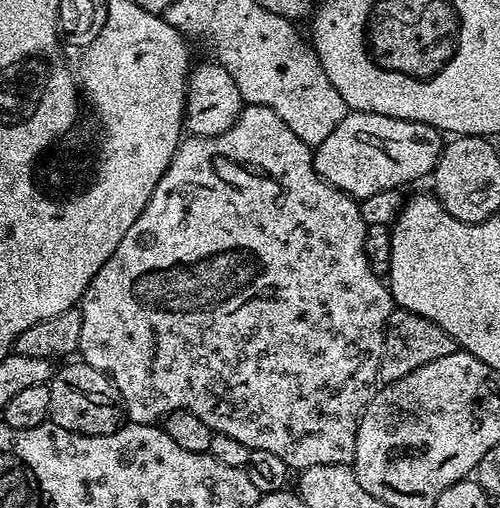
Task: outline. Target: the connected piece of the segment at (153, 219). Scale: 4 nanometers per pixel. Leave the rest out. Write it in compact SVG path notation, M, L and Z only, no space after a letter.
M245 105L226 132L209 138L188 136L181 141L162 180L158 180L150 200L146 200L146 208L142 208L138 220L134 220L134 224L126 228L126 236L122 236L110 260L106 260L106 264L98 268L94 280L90 280L86 292L80 297L78 309L81 314L81 338L78 354L87 366L101 370L116 386L123 409L131 421L156 424L165 414L175 410L194 412L194 416L206 420L206 424L215 433L234 436L234 440L242 440L242 444L246 444L249 450L274 452L274 456L286 460L289 471L299 472L314 468L314 464L343 466L355 463L358 424L372 395L378 389L384 333L394 303L392 291L388 289L385 279L373 272L366 260L364 241L368 235L368 227L364 224L360 202L338 188L334 188L332 196L328 196L328 226L306 226L306 230L302 230L300 234L278 230L282 232L282 238L276 236L276 240L270 240L270 236L264 236L262 230L250 228L256 226L254 222L248 222L248 228L238 228L238 224L234 224L236 218L242 218L240 184L236 184L236 196L232 196L232 184L224 180L221 165L229 162L233 171L240 174L242 164L254 164L240 158L256 154L264 156L264 148L260 146L264 144L262 138L282 138L289 132L286 120L280 119L275 112L270 112L270 108Z

